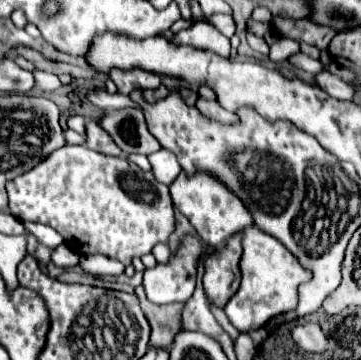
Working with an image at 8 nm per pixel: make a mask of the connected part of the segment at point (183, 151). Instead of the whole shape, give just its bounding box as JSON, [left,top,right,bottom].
[131,92,345,288]

